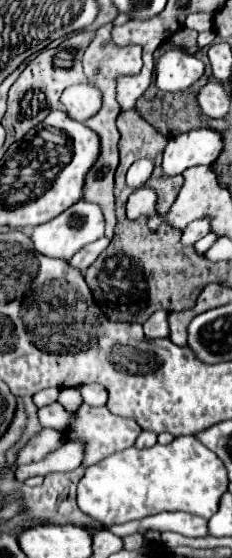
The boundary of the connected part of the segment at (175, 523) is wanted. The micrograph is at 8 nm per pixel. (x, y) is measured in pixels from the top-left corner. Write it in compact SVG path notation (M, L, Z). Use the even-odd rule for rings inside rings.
M159 513L159 515L151 515L145 517L143 521L131 521L131 523L123 523L123 525L111 525L111 527L103 527L103 525L79 525L81 529L85 529L89 535L95 535L97 531L111 531L117 537L125 537L125 535L133 535L133 533L149 533L149 531L175 531L181 533L185 537L207 537L209 529L207 529L207 519L193 515L193 513Z

